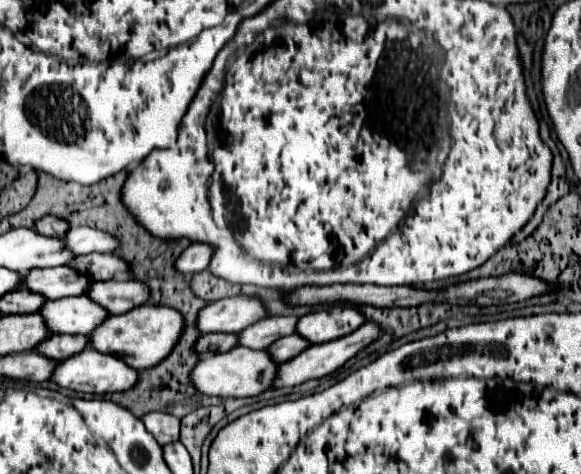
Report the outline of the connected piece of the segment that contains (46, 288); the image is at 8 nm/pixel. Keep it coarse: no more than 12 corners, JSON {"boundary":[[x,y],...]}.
{"boundary":[[70,267],[32,269],[26,289],[46,299],[86,295],[92,279]]}

